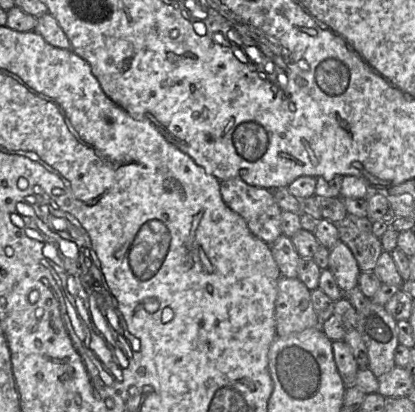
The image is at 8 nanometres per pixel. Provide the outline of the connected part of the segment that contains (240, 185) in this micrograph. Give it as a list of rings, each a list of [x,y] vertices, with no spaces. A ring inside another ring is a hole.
[[[228,179],[220,182],[220,192],[224,202],[238,213],[247,223],[251,233],[267,244],[272,244],[280,235],[282,209],[272,191],[249,185],[241,179]]]

